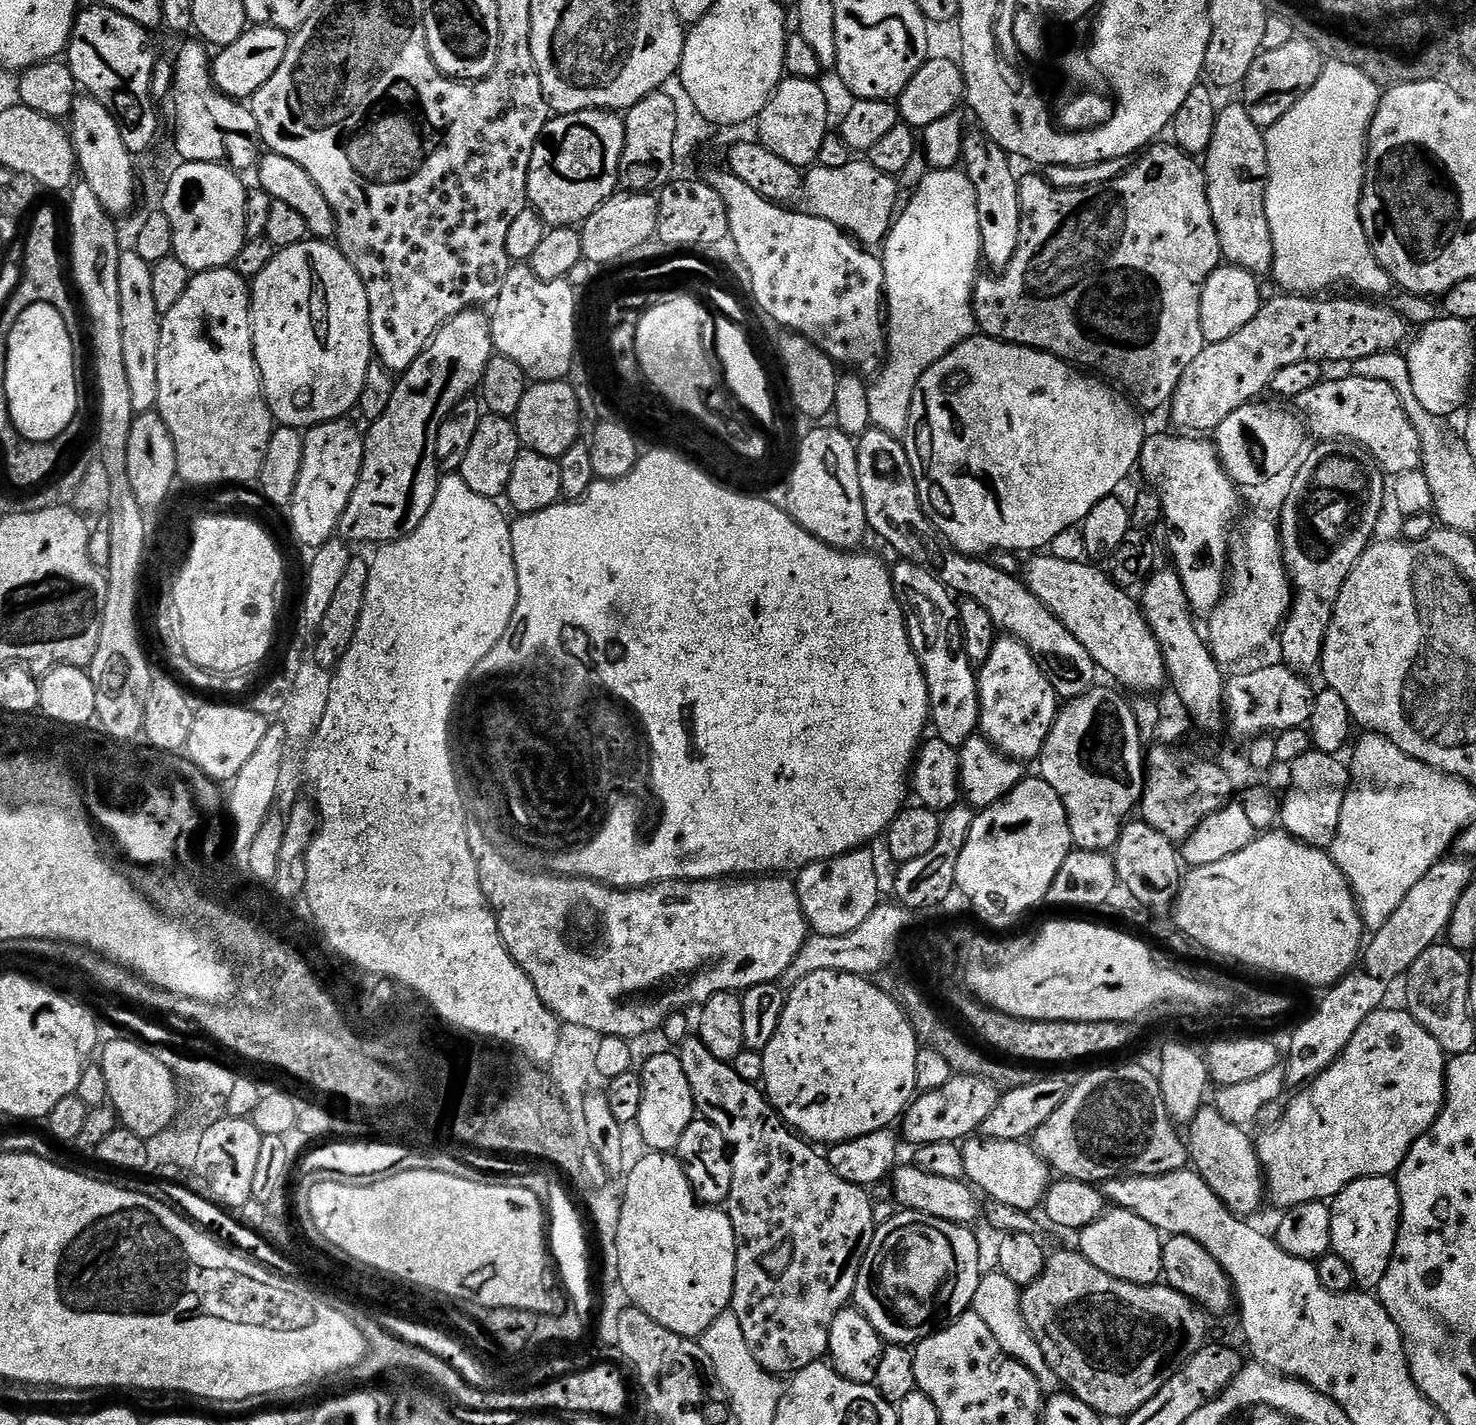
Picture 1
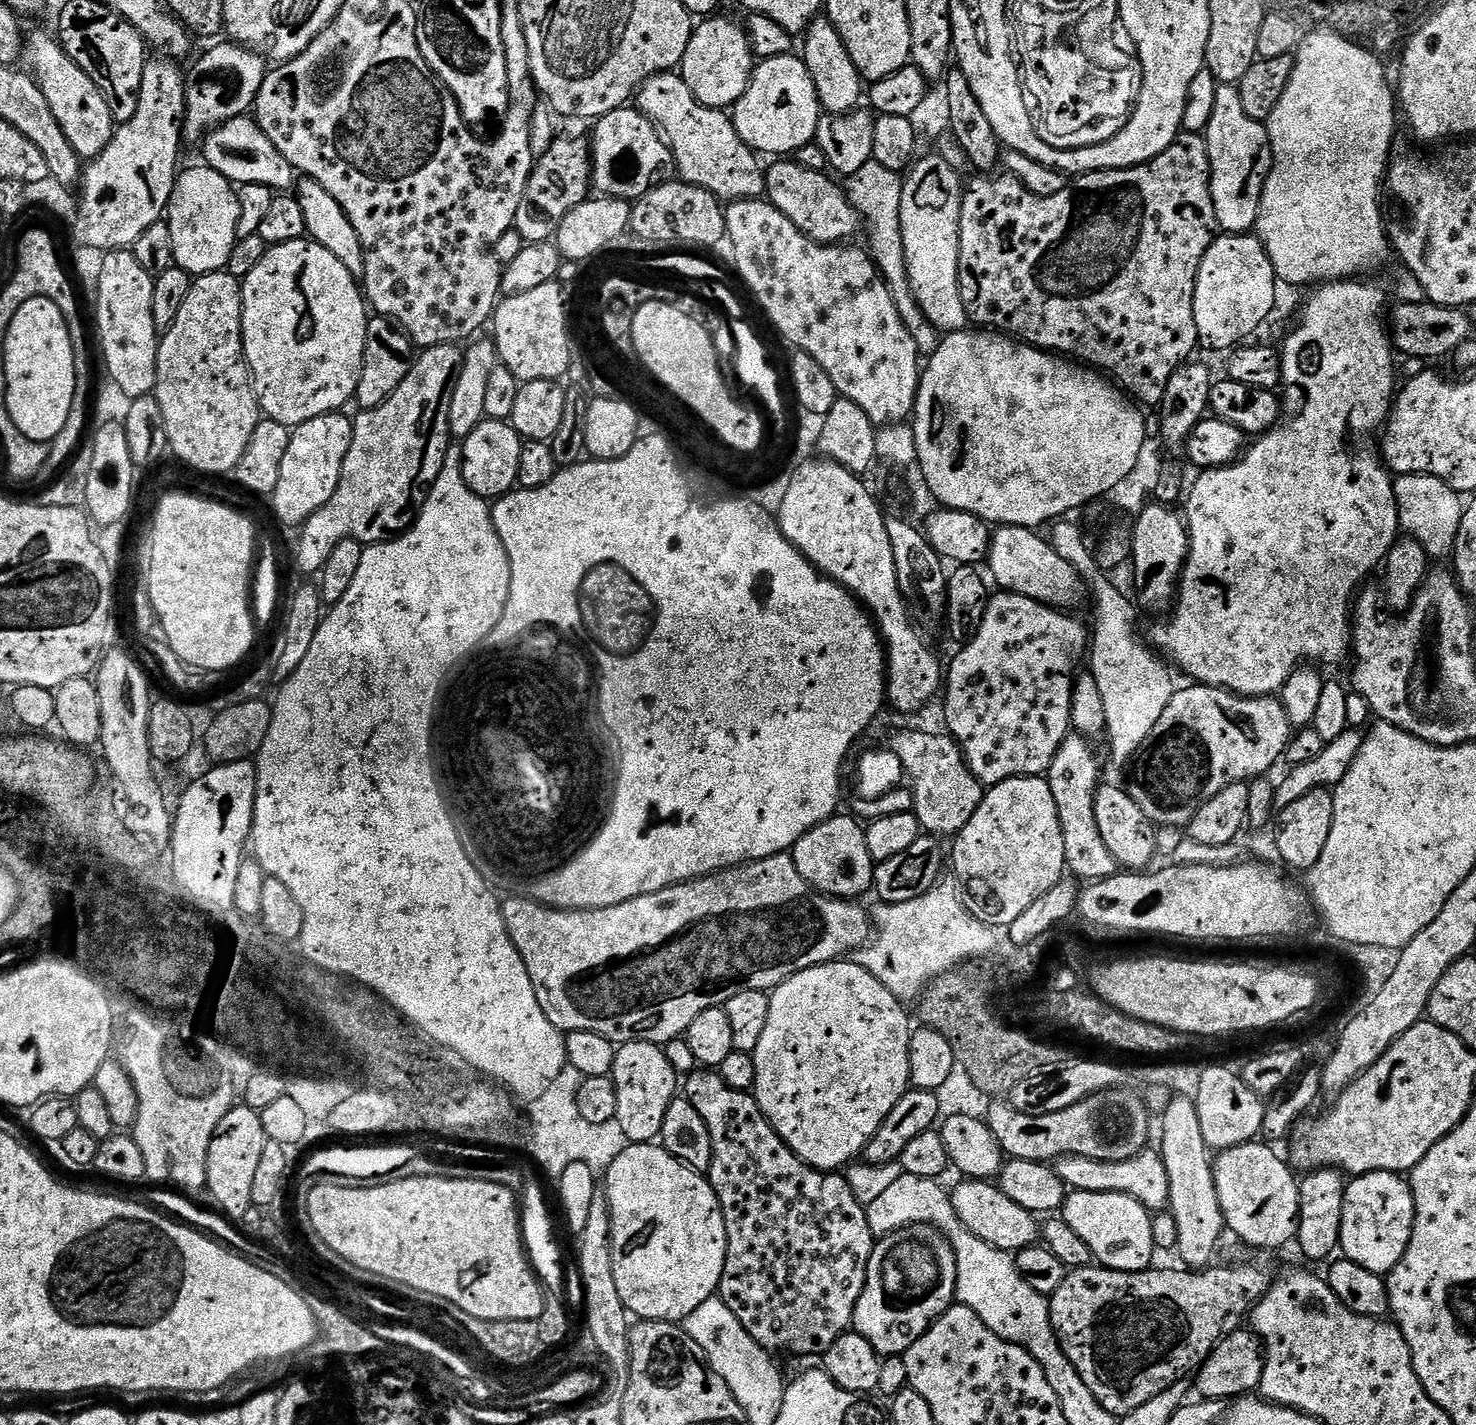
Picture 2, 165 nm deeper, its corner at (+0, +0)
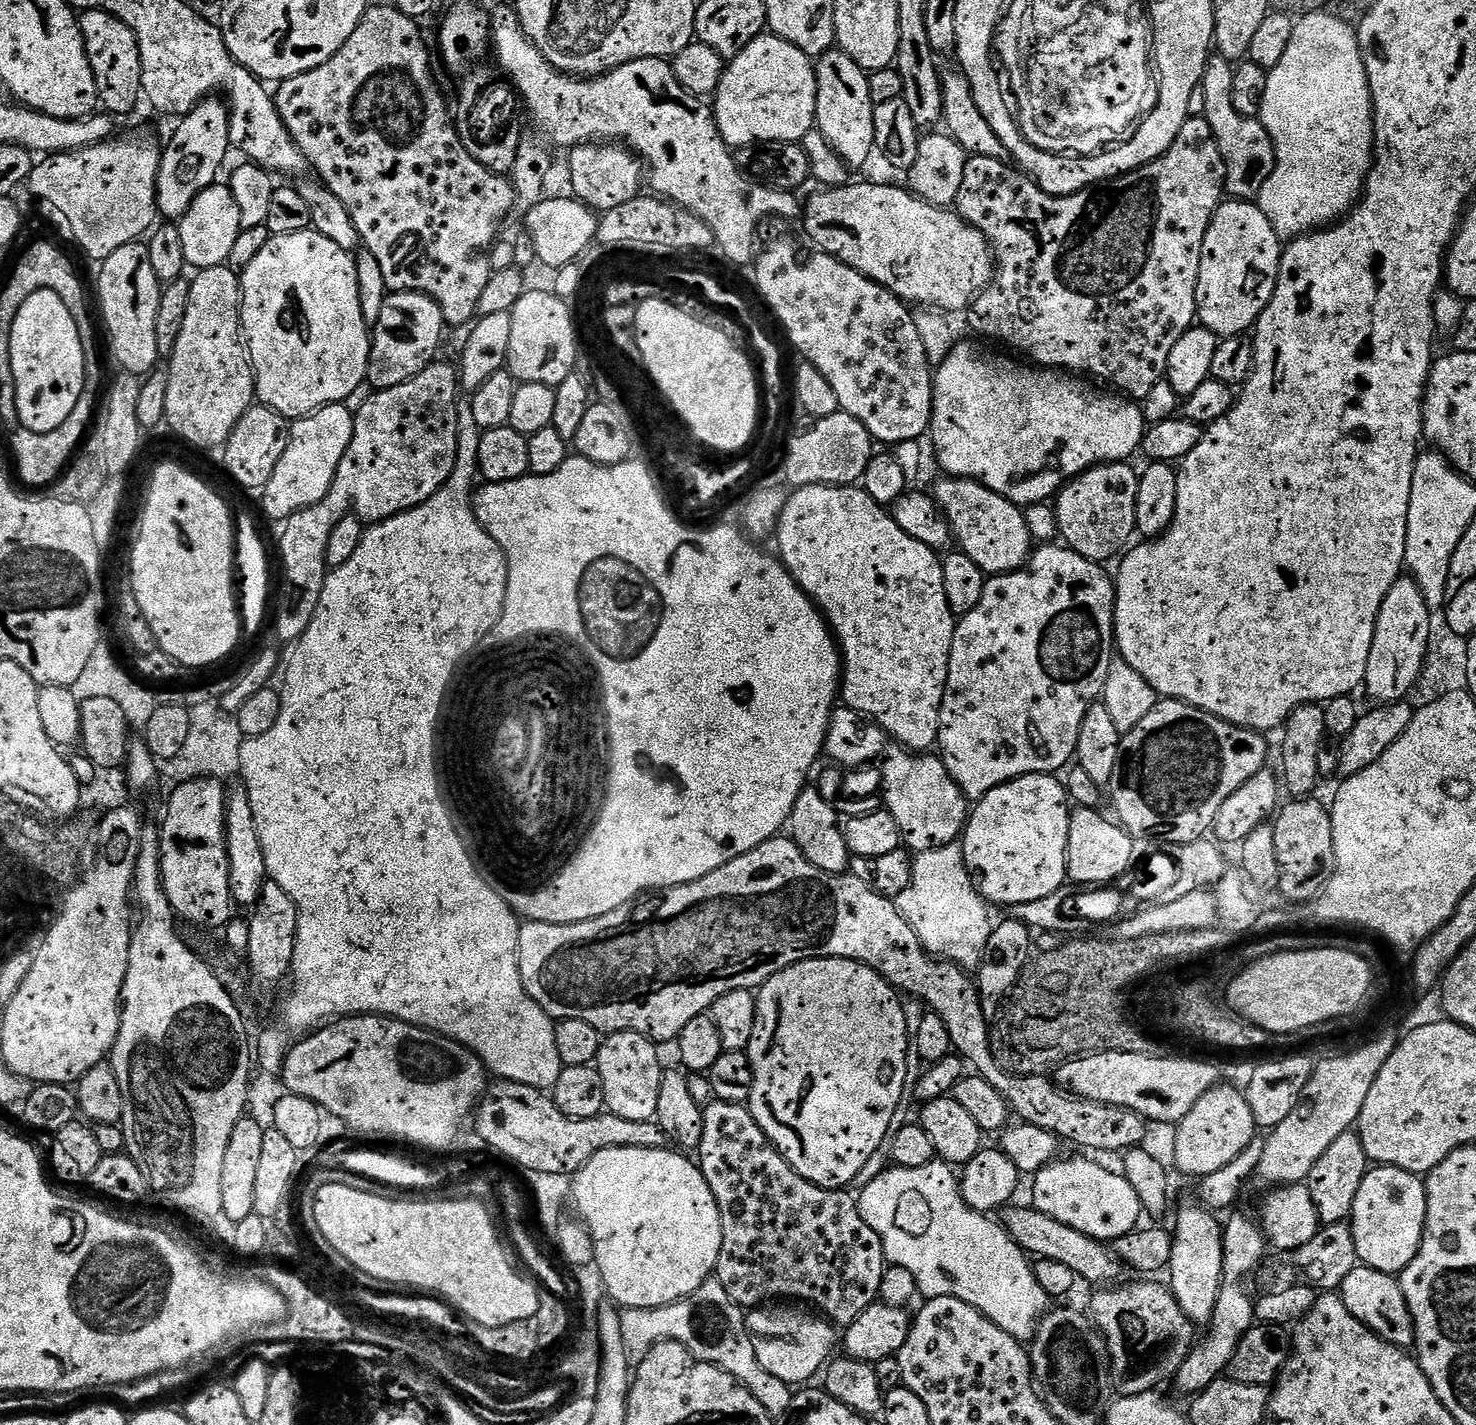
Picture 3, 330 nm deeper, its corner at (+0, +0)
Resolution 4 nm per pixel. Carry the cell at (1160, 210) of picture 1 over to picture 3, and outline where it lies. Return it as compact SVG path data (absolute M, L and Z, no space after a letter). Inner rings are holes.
M1189 116L1182 130L1178 130L1178 138L1174 138L1174 146L1170 146L1170 150L1166 150L1166 154L1162 154L1154 162L1128 172L1125 176L1104 180L1100 184L1069 196L1046 194L1032 181L1031 176L1011 163L998 158L969 156L966 171L962 173L962 186L958 186L958 198L954 208L967 224L977 228L988 239L994 257L991 284L967 309L969 326L992 340L1000 339L1002 343L1025 352L1029 356L1025 357L1037 365L1049 370L1067 370L1072 374L1097 376L1097 378L1092 377L1097 381L1109 380L1113 384L1111 385L1113 389L1119 390L1133 401L1142 402L1150 390L1154 389L1155 384L1165 379L1170 362L1170 350L1174 350L1174 342L1178 342L1178 338L1182 338L1182 334L1186 334L1186 330L1197 323L1196 287L1198 270L1202 262L1202 242L1206 238L1206 230L1210 226L1212 216L1225 199L1225 178L1226 166L1222 158L1222 150L1218 150L1214 130L1210 130L1210 122L1206 122L1203 116Z

